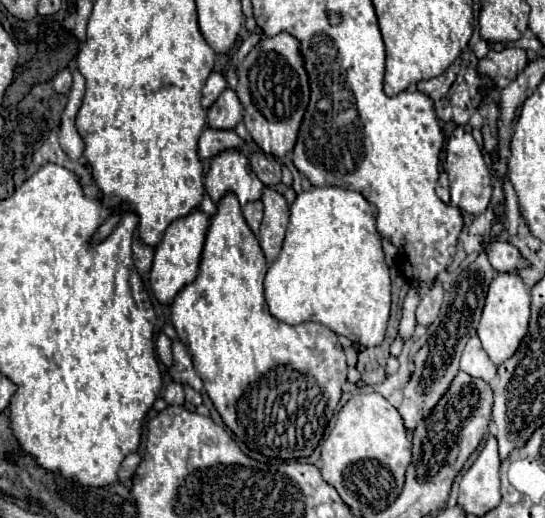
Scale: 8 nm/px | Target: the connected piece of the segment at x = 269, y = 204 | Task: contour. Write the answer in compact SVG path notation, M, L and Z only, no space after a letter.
M264 188L262 204L264 204L264 218L260 226L260 246L264 250L266 262L274 264L282 250L290 212L288 212L288 204L284 196L272 188Z

